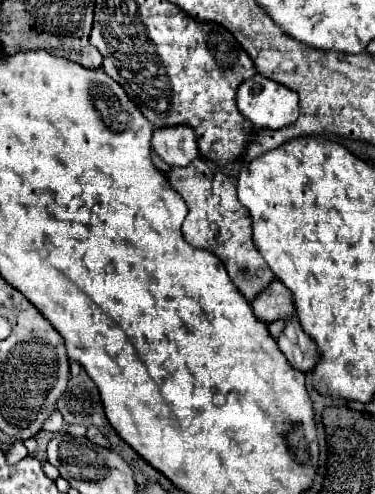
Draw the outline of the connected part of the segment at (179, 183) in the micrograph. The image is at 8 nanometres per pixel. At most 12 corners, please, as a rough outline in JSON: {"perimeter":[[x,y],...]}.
{"perimeter":[[196,158],[166,172],[184,238],[216,254],[246,300],[274,274],[236,178]]}

